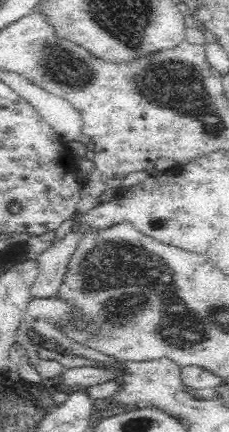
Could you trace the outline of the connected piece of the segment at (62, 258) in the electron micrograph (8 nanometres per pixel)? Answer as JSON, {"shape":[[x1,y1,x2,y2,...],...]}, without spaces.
{"shape":[[76,223,66,235,53,239,53,243,35,259,38,276,33,284,33,298,52,297,60,292,71,256,85,236,95,233,99,233,95,226]]}

